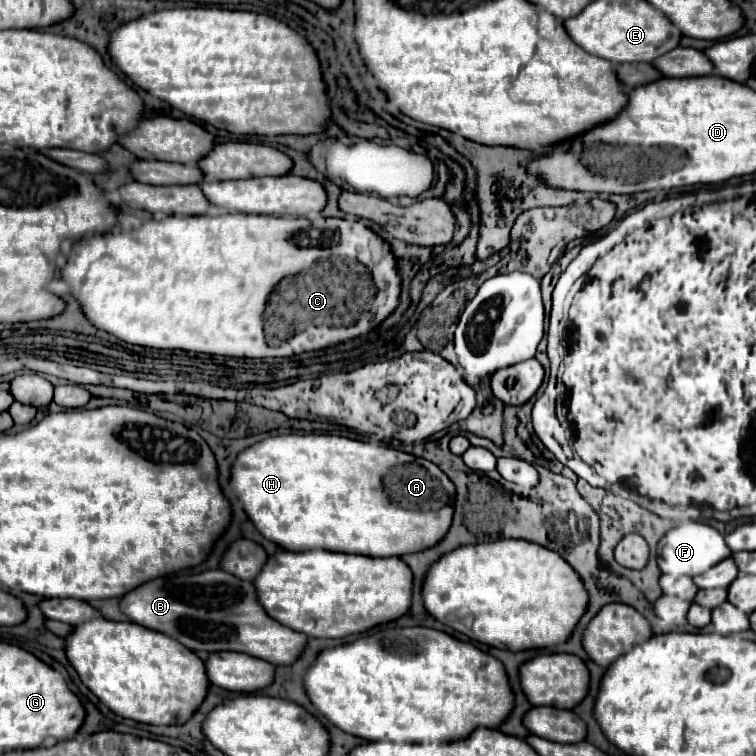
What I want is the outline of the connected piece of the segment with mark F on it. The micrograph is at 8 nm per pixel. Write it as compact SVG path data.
M684 521L660 539L658 565L660 565L662 573L668 573L668 575L696 577L696 575L708 571L710 567L714 567L716 563L724 561L726 557L730 557L730 553L732 551L724 543L724 537L714 527L700 523L700 521Z

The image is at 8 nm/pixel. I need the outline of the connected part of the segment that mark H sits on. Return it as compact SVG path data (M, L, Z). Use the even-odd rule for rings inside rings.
M288 434L268 437L242 451L232 467L232 485L244 511L258 531L288 551L326 549L340 553L356 553L370 557L402 557L418 553L440 543L452 525L454 507L446 505L438 511L410 511L394 505L382 487L382 475L398 465L404 455L396 449L376 447L372 443L354 441L332 434Z

